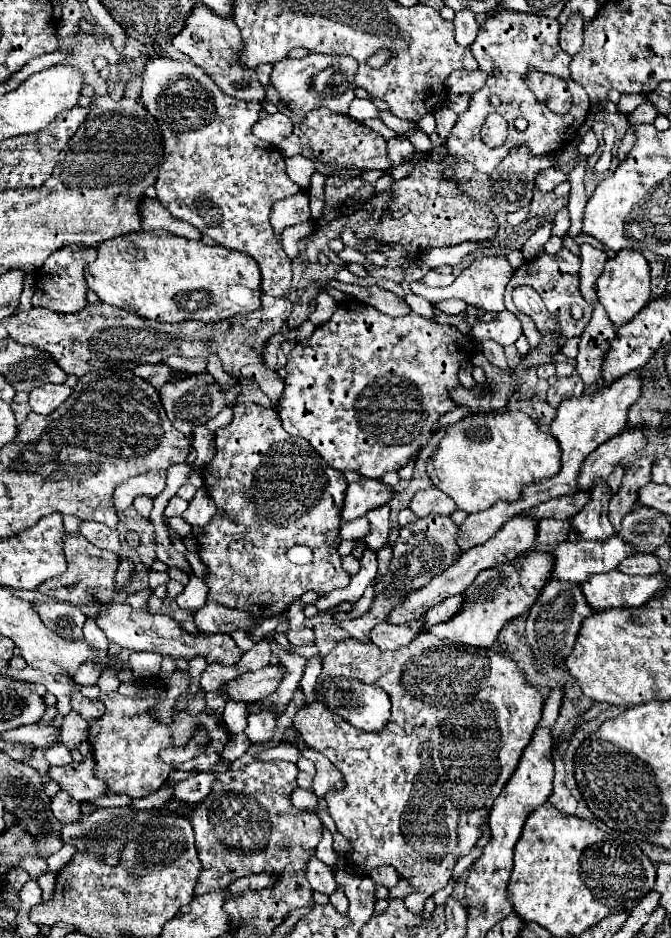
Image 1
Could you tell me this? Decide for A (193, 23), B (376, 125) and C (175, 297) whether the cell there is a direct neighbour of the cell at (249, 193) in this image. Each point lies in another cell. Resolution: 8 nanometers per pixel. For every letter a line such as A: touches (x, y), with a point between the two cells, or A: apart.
A: touches (218, 86)
B: apart
C: touches (251, 258)

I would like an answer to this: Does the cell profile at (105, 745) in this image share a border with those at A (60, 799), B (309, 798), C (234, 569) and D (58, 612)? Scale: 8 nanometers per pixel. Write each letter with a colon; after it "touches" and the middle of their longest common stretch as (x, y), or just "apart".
A: apart
B: apart
C: apart
D: apart

